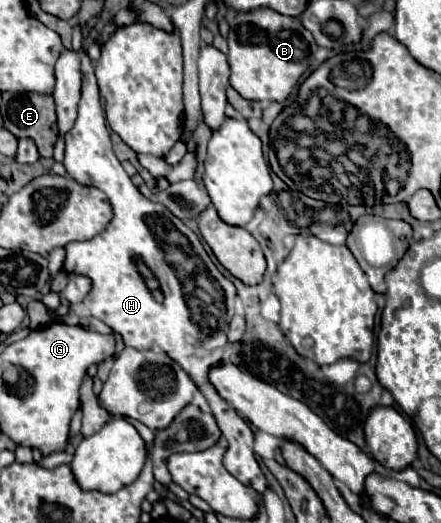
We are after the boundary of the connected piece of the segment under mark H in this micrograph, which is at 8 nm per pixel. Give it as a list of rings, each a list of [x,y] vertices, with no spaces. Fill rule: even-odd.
[[[80,50],[78,52],[80,62],[82,62],[82,100],[78,106],[78,118],[74,128],[66,134],[66,158],[64,166],[68,170],[68,176],[74,178],[78,184],[90,184],[100,188],[112,206],[112,220],[102,230],[98,236],[86,242],[70,242],[66,244],[66,262],[64,270],[66,272],[76,272],[92,278],[92,292],[86,296],[84,304],[88,306],[90,314],[94,318],[100,318],[106,322],[114,332],[122,334],[124,344],[138,348],[138,350],[152,350],[152,348],[162,348],[170,358],[174,358],[194,380],[194,384],[200,388],[204,398],[208,400],[212,414],[222,430],[222,434],[228,438],[228,452],[224,454],[224,468],[240,482],[246,486],[254,488],[256,492],[264,494],[266,492],[266,478],[254,458],[252,444],[254,444],[254,434],[244,420],[240,412],[236,412],[210,384],[208,372],[212,366],[222,364],[224,360],[224,348],[228,344],[228,322],[234,316],[234,296],[236,288],[234,284],[214,266],[206,250],[202,248],[198,236],[184,228],[182,234],[190,240],[192,250],[202,258],[206,264],[210,276],[220,284],[224,290],[224,312],[218,314],[214,322],[204,322],[196,324],[192,322],[188,304],[182,294],[182,284],[176,278],[172,266],[164,260],[164,250],[160,248],[156,236],[152,234],[152,222],[156,222],[156,204],[150,202],[140,194],[140,190],[132,184],[130,176],[124,172],[120,160],[116,158],[110,142],[110,134],[106,128],[106,118],[104,118],[104,108],[100,102],[98,94],[98,84],[94,76],[94,64],[90,56]],[[136,260],[142,260],[152,274],[156,276],[160,284],[162,298],[154,298],[154,294],[146,288],[146,282],[142,274],[138,272]]]

